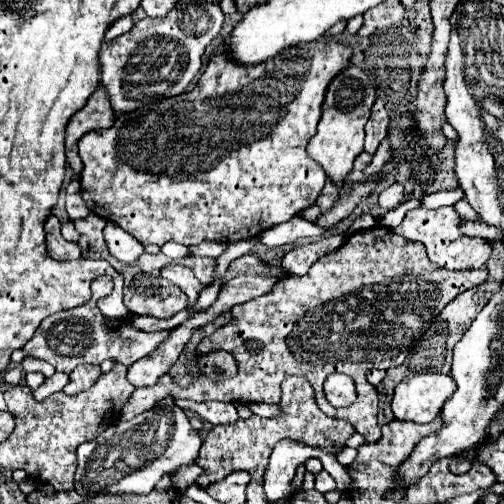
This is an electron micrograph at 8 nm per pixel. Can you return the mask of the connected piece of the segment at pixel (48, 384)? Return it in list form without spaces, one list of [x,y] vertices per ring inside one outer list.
[[[55,372],[55,374],[53,374],[51,378],[47,378],[37,390],[33,390],[33,396],[35,396],[37,400],[45,400],[47,396],[63,390],[67,382],[69,382],[69,374],[65,374],[65,372]]]

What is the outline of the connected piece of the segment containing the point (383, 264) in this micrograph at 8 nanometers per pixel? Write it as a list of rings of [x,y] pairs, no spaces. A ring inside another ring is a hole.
[[[375,226],[375,228],[369,228],[369,230],[361,230],[361,232],[355,232],[351,234],[341,248],[325,254],[323,258],[319,258],[315,264],[313,264],[313,272],[305,274],[305,276],[295,276],[295,274],[289,274],[289,276],[283,276],[283,280],[279,280],[279,284],[275,284],[275,288],[271,292],[267,292],[267,296],[259,296],[259,300],[249,300],[247,304],[237,304],[235,308],[229,310],[229,322],[219,326],[213,334],[201,338],[199,346],[197,346],[197,354],[205,354],[209,350],[227,350],[235,356],[237,360],[237,376],[231,378],[231,380],[211,380],[211,378],[205,378],[203,374],[199,374],[195,378],[195,382],[187,387],[187,398],[175,398],[175,399],[188,399],[195,402],[209,402],[209,401],[221,401],[221,402],[239,402],[239,404],[253,404],[253,402],[267,402],[267,404],[277,404],[279,398],[281,398],[281,382],[285,380],[285,376],[291,376],[291,374],[297,374],[297,376],[309,376],[311,380],[311,386],[315,390],[315,398],[317,402],[323,406],[323,412],[331,418],[341,418],[349,424],[353,424],[353,428],[367,440],[367,442],[375,442],[379,440],[381,436],[381,430],[377,426],[377,416],[379,412],[379,397],[376,388],[367,382],[365,374],[367,370],[371,368],[395,368],[397,364],[401,364],[401,352],[403,350],[411,350],[413,344],[425,334],[425,330],[429,328],[429,324],[435,320],[435,316],[463,290],[467,288],[473,288],[481,282],[487,280],[487,272],[485,270],[463,270],[463,272],[455,272],[455,270],[447,270],[447,268],[435,268],[431,262],[429,262],[429,256],[423,248],[423,244],[411,244],[411,240],[403,240],[403,236],[395,234],[391,228],[385,228],[385,226]],[[331,372],[343,372],[347,376],[351,376],[355,380],[355,386],[357,386],[357,400],[355,404],[351,404],[347,410],[335,410],[327,398],[325,398],[325,392],[323,392],[323,382],[327,378],[327,374]]]

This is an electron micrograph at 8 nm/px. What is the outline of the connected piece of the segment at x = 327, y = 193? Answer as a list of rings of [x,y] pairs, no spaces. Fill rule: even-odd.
[[[327,178],[325,185],[315,204],[320,208],[321,211],[328,211],[337,202],[338,195],[339,188],[332,181],[330,181],[329,178]]]

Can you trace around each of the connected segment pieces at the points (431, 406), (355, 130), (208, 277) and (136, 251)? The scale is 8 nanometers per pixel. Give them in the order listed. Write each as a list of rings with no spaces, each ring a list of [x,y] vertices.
[[[411,374],[395,386],[391,410],[397,420],[411,420],[417,424],[433,422],[455,388],[453,378],[447,374]]]
[[[347,66],[343,72],[339,72],[339,76],[335,76],[335,80],[331,80],[327,92],[325,92],[325,100],[323,100],[323,114],[317,126],[317,134],[309,140],[307,152],[313,160],[317,160],[325,174],[335,182],[341,184],[343,178],[351,172],[353,168],[353,160],[359,152],[363,152],[363,140],[365,140],[365,124],[371,112],[371,106],[375,102],[375,86],[371,84],[369,88],[369,78],[365,76],[365,72],[357,66]]]
[[[185,256],[179,260],[183,266],[189,266],[195,278],[203,284],[209,284],[215,276],[215,258],[201,258],[201,256]]]
[[[107,222],[107,226],[103,228],[103,236],[105,236],[105,242],[109,246],[109,252],[119,262],[131,264],[143,254],[143,246],[129,232],[125,232],[123,228],[119,228],[113,222]]]

